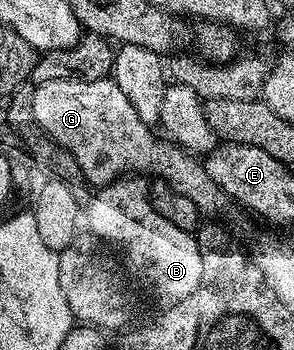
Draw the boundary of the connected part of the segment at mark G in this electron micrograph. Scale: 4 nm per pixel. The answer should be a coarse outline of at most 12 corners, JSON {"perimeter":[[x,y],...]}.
{"perimeter":[[113,79],[37,85],[32,114],[105,186],[149,174],[218,212],[205,167]]}

